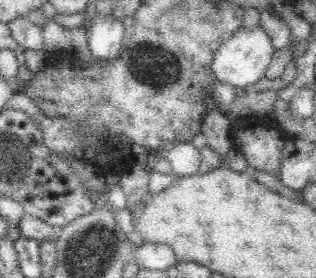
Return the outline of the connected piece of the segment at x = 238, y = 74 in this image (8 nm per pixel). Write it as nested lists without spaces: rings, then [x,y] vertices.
[[[242,27],[242,29],[236,30],[232,37],[229,37],[216,50],[210,70],[212,70],[215,80],[228,83],[228,85],[232,85],[232,88],[248,87],[265,77],[264,73],[270,59],[272,59],[272,53],[274,53],[274,49],[272,49],[270,37],[260,27],[256,27],[254,31]]]

